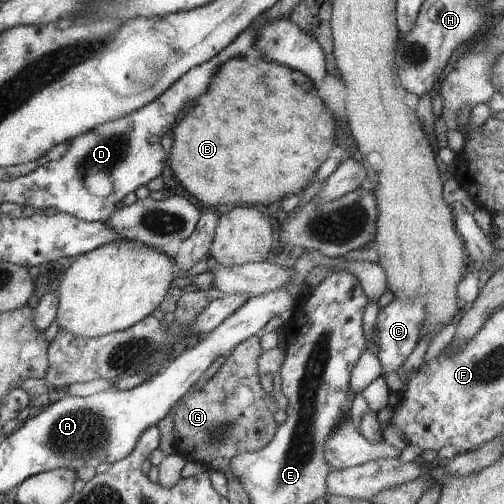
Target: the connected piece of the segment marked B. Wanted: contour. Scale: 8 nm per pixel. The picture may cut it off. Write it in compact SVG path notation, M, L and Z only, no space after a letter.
M236 56L230 58L221 68L212 76L206 92L194 100L194 106L188 110L188 114L184 114L182 120L178 120L178 124L174 126L174 146L170 150L168 156L168 164L174 172L174 176L178 178L178 182L184 188L196 197L204 208L209 206L219 210L231 208L232 206L252 205L256 206L259 203L268 205L270 202L282 200L287 194L296 194L306 189L317 169L330 157L332 149L336 145L334 114L330 114L330 110L324 112L324 102L318 96L314 82L302 72L296 71L287 65L280 65L271 60L265 60L263 57L252 62L247 56Z

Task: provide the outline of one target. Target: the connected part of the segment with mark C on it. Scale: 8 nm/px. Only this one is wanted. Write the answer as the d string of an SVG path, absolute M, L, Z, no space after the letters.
M422 296L413 299L395 297L390 304L380 308L375 325L374 338L378 345L378 361L384 368L382 376L396 371L412 354L419 343L422 326L427 322L429 314L422 302Z

